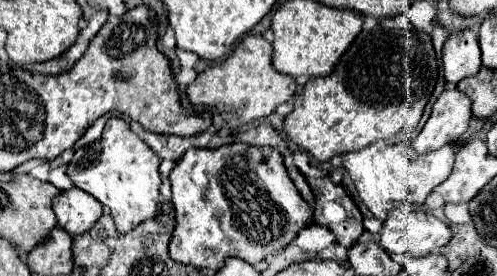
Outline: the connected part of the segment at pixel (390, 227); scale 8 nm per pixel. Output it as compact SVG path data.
M402 203L402 205L396 205L388 211L388 217L386 217L382 231L380 231L380 245L390 255L422 257L426 253L438 251L442 245L446 245L450 241L450 237L452 237L452 233L448 229L448 225L442 223L440 219L436 219L432 213L426 213L420 209L412 211L408 203Z

